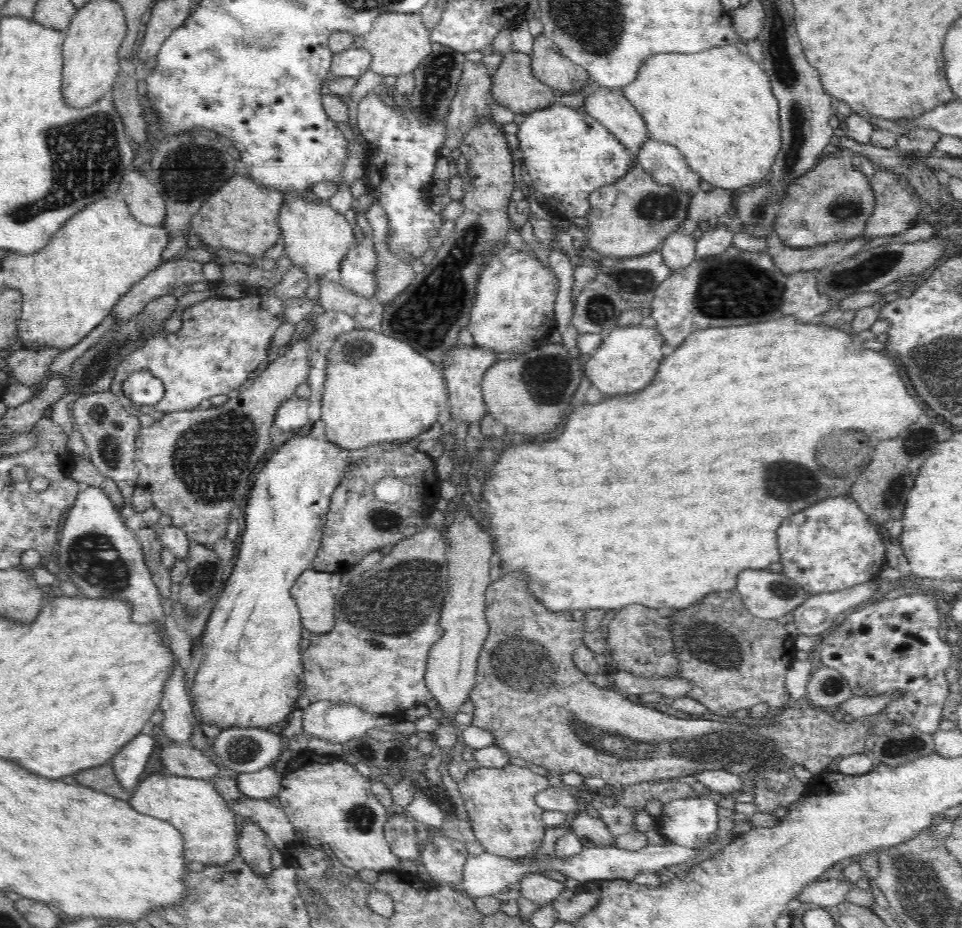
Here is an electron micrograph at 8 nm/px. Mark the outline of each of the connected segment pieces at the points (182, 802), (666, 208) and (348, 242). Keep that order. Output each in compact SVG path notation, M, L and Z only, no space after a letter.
M154 773L139 783L128 803L138 812L157 817L158 820L168 820L170 824L180 829L181 835L185 839L186 852L184 852L184 856L188 857L192 864L198 864L200 867L221 865L240 855L239 848L236 848L236 844L234 844L236 834L238 834L234 812L229 808L225 798L207 779L176 776L173 773L169 776Z
M636 162L632 171L626 174L622 180L601 187L600 190L592 192L589 196L589 203L592 212L586 215L587 228L582 228L587 232L587 244L590 250L598 252L601 256L610 256L614 258L623 258L626 256L642 256L648 252L656 251L663 240L670 234L678 230L678 226L686 220L688 216L688 204L690 204L692 195L689 192L683 192L681 188L670 185L658 184L650 174L648 174L640 163Z
M287 199L279 212L279 225L287 257L295 267L300 267L307 276L308 292L305 298L319 299L318 282L324 276L335 276L342 260L357 245L353 226L344 213L338 213L328 200L308 202L300 199Z

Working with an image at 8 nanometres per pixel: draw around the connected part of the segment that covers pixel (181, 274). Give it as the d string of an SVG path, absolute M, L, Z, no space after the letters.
M178 260L178 262L162 262L140 279L110 311L108 317L114 316L114 325L123 319L142 312L143 306L160 295L171 293L180 286L190 286L204 280L202 265L197 261Z

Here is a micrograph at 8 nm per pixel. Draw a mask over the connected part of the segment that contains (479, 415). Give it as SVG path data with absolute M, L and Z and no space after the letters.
M462 345L454 352L454 362L446 362L440 369L449 395L447 405L450 405L452 419L458 424L480 422L488 414L481 380L484 378L485 372L498 361L496 354L495 350L486 347Z

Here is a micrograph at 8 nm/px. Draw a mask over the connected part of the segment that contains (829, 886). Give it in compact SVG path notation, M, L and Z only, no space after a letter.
M836 879L815 881L797 895L798 902L814 904L824 910L833 908L846 900L851 885L852 883L846 880L844 882Z

